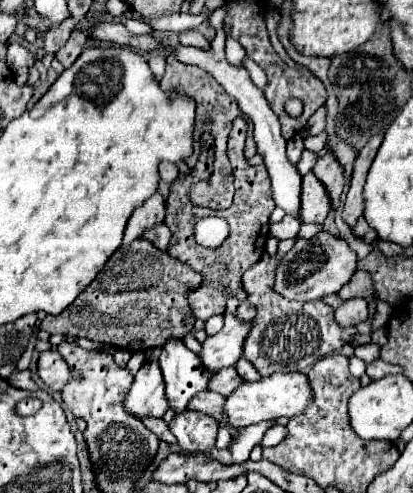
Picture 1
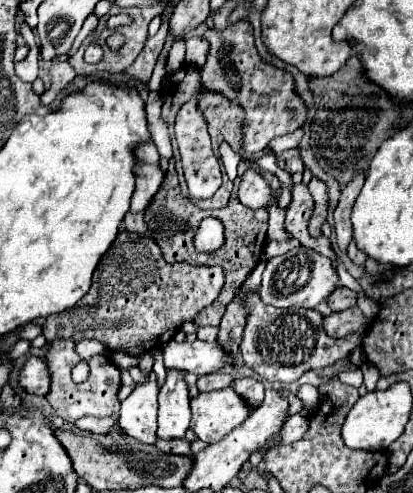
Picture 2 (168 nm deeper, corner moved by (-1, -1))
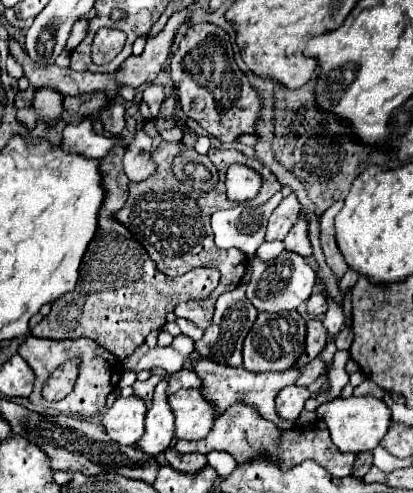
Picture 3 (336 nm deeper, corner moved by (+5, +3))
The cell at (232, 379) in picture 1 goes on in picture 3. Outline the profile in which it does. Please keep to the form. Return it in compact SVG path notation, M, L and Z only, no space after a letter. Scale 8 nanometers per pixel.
M181 369L175 375L171 375L167 393L175 393L181 387L199 387L199 385L201 385L201 379L193 373L193 369Z

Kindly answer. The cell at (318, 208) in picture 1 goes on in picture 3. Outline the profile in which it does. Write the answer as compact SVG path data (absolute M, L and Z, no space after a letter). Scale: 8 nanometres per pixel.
M295 193L283 197L283 201L277 205L277 209L271 213L269 217L269 225L267 225L267 235L265 239L267 241L273 241L273 239L279 239L283 241L287 231L293 227L293 223L297 221L299 217L299 211L301 211L301 205L295 197Z

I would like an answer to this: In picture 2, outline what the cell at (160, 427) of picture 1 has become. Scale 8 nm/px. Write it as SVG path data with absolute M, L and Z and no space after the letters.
M179 439L179 441L157 441L157 449L163 453L173 453L173 455L191 455L189 441Z

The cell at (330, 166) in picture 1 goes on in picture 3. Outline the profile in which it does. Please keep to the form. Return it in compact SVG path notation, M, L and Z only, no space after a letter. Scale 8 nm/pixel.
M297 219L297 223L293 225L293 229L289 231L289 235L285 237L285 249L289 251L295 251L303 257L309 257L311 255L311 241L309 241L309 229L307 229L307 221L305 219Z

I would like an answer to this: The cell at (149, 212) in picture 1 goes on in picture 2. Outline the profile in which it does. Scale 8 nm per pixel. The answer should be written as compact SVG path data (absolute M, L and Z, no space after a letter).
M137 161L137 165L135 165L137 185L135 185L135 193L131 197L133 213L141 213L143 207L147 207L147 201L151 201L151 197L155 195L155 189L159 189L163 175L165 173L163 173L161 165L149 165L149 163Z

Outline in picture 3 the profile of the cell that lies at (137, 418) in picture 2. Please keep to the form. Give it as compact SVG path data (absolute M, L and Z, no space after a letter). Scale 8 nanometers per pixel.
M117 397L103 417L103 427L119 445L135 445L145 433L147 405L141 397Z

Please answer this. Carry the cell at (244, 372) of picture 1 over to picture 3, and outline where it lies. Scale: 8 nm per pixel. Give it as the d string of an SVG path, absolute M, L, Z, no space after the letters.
M233 403L229 409L225 409L225 413L217 419L213 431L201 439L201 441L177 441L177 451L199 451L199 453L211 453L211 451L227 451L235 457L235 461L249 461L249 457L257 457L257 453L277 453L277 457L281 457L281 469L293 469L293 465L299 465L305 459L313 459L319 465L323 465L331 475L337 477L349 477L353 473L353 465L355 465L355 455L353 453L341 453L331 437L329 437L329 429L323 421L315 421L311 425L305 427L295 427L289 429L285 433L279 433L279 429L271 423L265 421L257 409L253 409L253 405L245 405L245 403Z

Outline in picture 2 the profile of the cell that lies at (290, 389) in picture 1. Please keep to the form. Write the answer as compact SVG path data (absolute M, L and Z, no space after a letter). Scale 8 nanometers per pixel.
M227 387L191 397L191 411L191 431L201 441L215 443L241 425L253 409L247 409L247 403L233 391L233 387Z

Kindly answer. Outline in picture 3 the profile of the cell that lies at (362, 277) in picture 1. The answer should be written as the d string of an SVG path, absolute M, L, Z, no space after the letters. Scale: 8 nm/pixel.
M313 293L313 295L309 297L309 301L307 301L307 311L309 311L311 315L315 315L315 317L325 315L325 311L327 311L325 295L323 295L323 293Z

